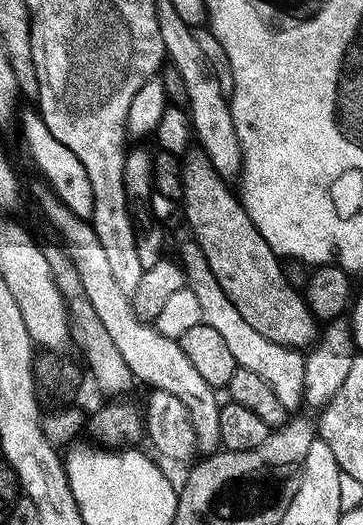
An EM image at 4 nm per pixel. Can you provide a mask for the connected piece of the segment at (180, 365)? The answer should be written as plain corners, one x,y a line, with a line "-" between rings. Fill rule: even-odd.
40,183
36,189
36,201
40,204
40,209
44,212
44,217
64,236
63,244
70,250
71,259
75,262
76,268
80,272
81,289
80,293
84,294
86,299
93,305
95,314
101,319
102,324
106,327
107,334
111,336
111,341
118,347
119,354
125,359
129,371
132,372
133,378
137,382
148,385
149,390
161,389
170,395
178,395
182,399
182,407
190,415
190,423
194,427
197,446
204,451
212,451
220,445
220,432
218,431
218,415
220,414
221,402
216,401
217,390
198,371
190,364
190,359
186,359
186,351
182,351
179,341
170,339
156,330
155,324
149,323
145,318
139,317
132,309
132,299
129,294
122,291
122,287
116,279
114,273
110,271
110,263
106,260
106,250
102,248
102,243
98,243
98,235
92,229
91,224
85,218
74,215
70,207
66,207
56,198
56,194
48,188
47,184

